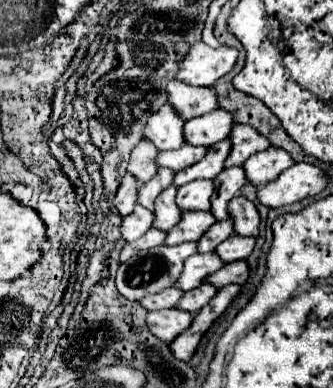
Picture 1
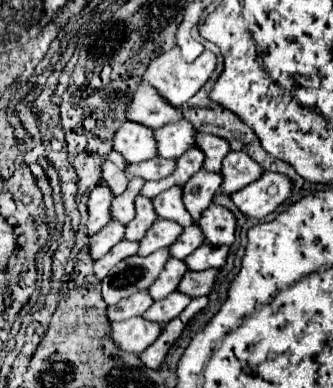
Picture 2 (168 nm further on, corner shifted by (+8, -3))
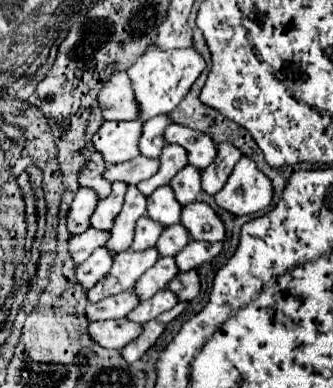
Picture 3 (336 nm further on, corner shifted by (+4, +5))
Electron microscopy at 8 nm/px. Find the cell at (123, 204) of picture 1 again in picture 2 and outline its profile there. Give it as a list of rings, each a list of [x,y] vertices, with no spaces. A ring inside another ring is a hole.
[[[98,186],[88,194],[88,222],[86,222],[86,236],[92,236],[96,232],[100,232],[100,228],[104,228],[110,220],[108,220],[108,208],[112,202],[112,192],[108,192],[108,188]]]

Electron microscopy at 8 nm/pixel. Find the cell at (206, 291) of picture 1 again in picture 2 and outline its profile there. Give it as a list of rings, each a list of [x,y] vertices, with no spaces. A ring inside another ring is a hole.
[[[172,292],[170,296],[166,296],[160,302],[154,302],[146,312],[144,312],[144,320],[150,322],[158,322],[160,326],[166,324],[168,320],[176,318],[186,306],[188,306],[188,296],[184,296],[182,292]]]

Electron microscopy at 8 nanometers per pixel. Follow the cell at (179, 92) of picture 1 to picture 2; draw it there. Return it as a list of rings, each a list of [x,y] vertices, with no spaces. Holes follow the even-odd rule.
[[[142,82],[132,92],[132,104],[126,112],[126,120],[156,130],[160,128],[160,124],[166,124],[166,120],[180,120],[180,118],[182,118],[180,112],[168,108],[168,104],[160,100],[158,92],[154,88],[148,88],[148,84]]]

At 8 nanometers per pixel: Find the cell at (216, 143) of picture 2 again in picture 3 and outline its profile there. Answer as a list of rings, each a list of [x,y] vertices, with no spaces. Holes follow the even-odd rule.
[[[172,124],[166,128],[164,138],[168,144],[180,144],[188,150],[188,162],[198,168],[206,168],[216,158],[216,144],[210,136],[202,132],[192,132],[192,128],[184,128],[180,124]]]

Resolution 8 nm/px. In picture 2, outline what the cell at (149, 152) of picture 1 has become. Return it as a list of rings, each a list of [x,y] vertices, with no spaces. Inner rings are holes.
[[[110,152],[102,164],[102,186],[108,186],[114,196],[120,196],[128,184],[128,176],[124,176],[124,158],[118,152]]]

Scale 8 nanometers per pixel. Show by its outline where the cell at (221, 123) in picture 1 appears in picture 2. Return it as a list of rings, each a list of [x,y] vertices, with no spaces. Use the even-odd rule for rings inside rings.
[[[178,120],[178,122],[168,122],[160,128],[154,130],[154,140],[156,140],[156,150],[158,156],[162,158],[176,158],[180,156],[180,152],[192,148],[192,140],[194,140],[196,132],[192,132],[192,128],[188,128],[186,120]]]

